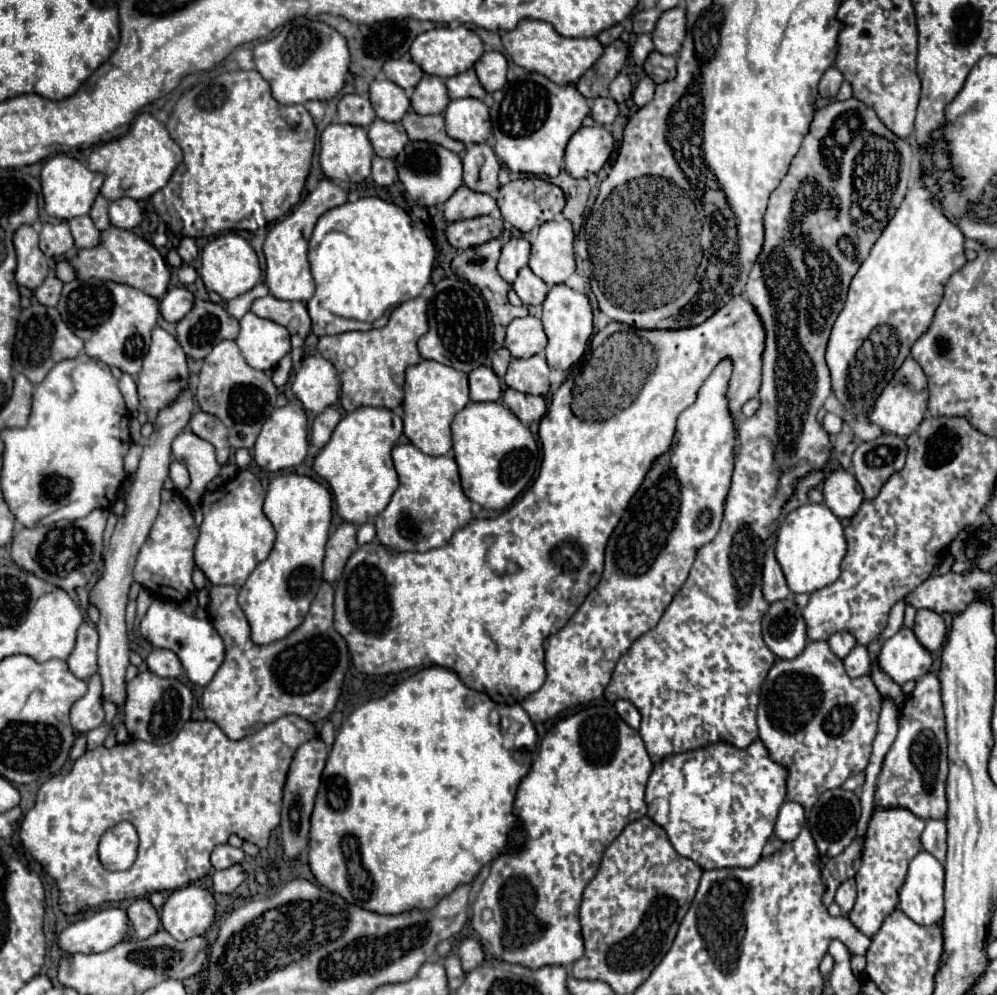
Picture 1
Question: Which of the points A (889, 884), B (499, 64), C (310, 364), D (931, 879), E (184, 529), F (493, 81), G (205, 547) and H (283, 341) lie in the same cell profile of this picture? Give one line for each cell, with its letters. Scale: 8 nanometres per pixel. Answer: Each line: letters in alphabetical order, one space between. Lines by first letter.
A
B F
C
D
E
G
H

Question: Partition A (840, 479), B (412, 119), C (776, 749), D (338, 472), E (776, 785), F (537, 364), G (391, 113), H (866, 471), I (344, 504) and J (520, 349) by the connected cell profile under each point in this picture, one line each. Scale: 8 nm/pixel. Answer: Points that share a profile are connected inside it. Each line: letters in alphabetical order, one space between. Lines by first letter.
A
B
C
D I
E
F
G
H
J

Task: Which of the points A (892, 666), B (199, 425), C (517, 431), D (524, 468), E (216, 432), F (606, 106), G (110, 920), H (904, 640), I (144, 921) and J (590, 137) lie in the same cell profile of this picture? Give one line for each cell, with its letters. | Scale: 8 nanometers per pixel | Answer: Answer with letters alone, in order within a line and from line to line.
A H
B E
C D
F
G
I
J

